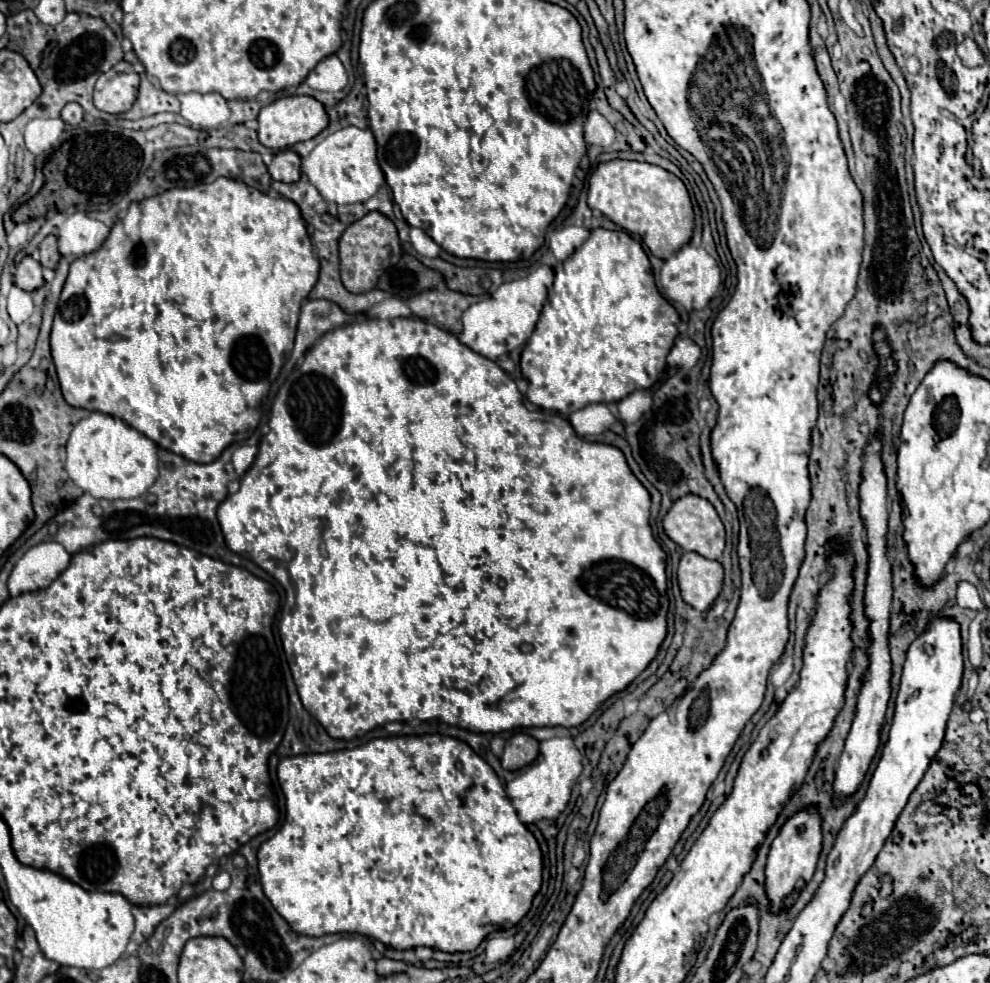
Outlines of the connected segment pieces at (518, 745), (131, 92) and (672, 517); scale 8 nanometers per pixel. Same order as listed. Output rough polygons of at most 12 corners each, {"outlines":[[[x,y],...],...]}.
{"outlines":[[[526,733],[506,741],[502,767],[518,771],[538,757],[538,741]],[[120,61],[102,73],[94,105],[124,113],[138,95],[140,77]],[[702,497],[670,507],[664,533],[684,551],[718,559],[724,525]]]}

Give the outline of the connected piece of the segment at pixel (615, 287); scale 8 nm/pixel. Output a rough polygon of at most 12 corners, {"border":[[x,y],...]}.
{"border":[[594,229],[522,351],[570,415],[648,389],[680,317],[642,245]]}

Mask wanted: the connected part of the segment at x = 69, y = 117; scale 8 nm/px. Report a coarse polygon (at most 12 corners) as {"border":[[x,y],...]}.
{"border":[[68,103],[62,109],[62,119],[68,125],[78,125],[84,109],[78,103]]}

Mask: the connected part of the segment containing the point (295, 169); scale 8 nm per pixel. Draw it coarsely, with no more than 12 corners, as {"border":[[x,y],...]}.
{"border":[[294,149],[274,155],[268,171],[276,181],[300,179],[300,155]]}

